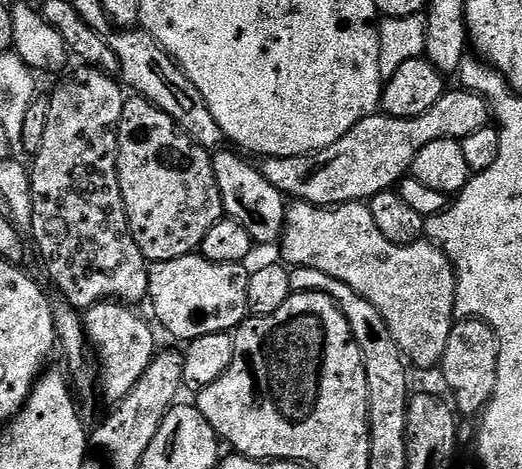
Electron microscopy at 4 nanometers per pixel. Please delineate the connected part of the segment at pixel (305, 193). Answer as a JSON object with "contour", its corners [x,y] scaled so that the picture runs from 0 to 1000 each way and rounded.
{"contour":[[[856,192],[812,243],[797,252],[759,252],[738,243],[718,243],[699,247],[659,294],[651,294],[636,311],[628,311],[611,324],[594,324],[586,333],[521,333],[508,343],[510,352],[500,352],[502,375],[529,401],[540,416],[563,431],[600,435],[611,443],[636,443],[651,435],[674,435],[680,431],[707,429],[709,420],[753,403],[762,386],[772,382],[791,360],[797,328],[820,303],[837,299],[875,299],[885,301],[897,286],[906,286],[910,277],[933,271],[941,262],[943,241],[939,226],[931,217],[931,207],[914,196],[895,196],[891,192]]]}

